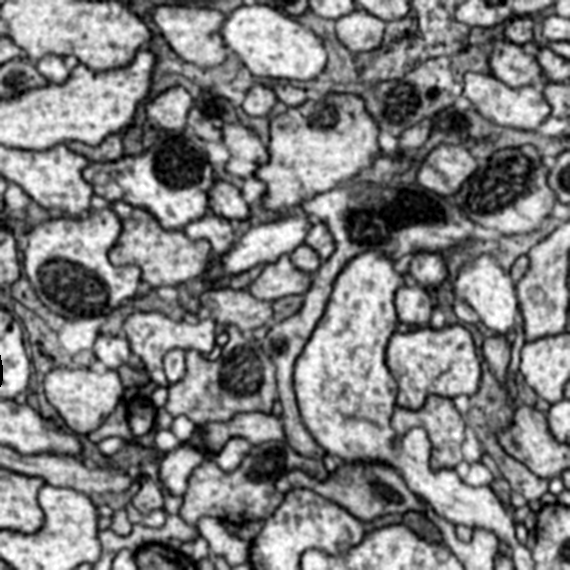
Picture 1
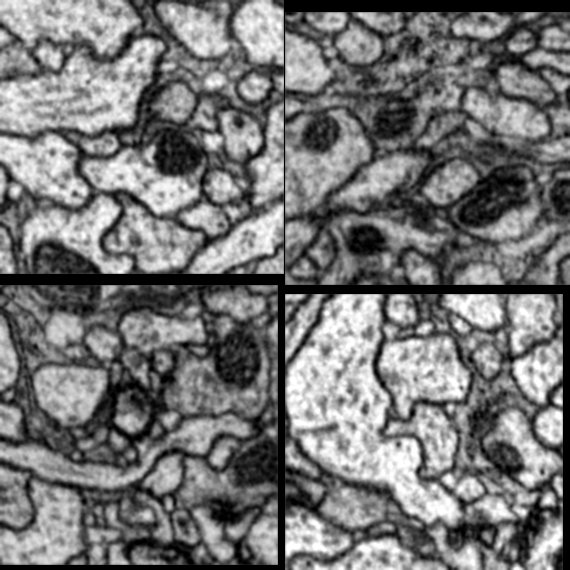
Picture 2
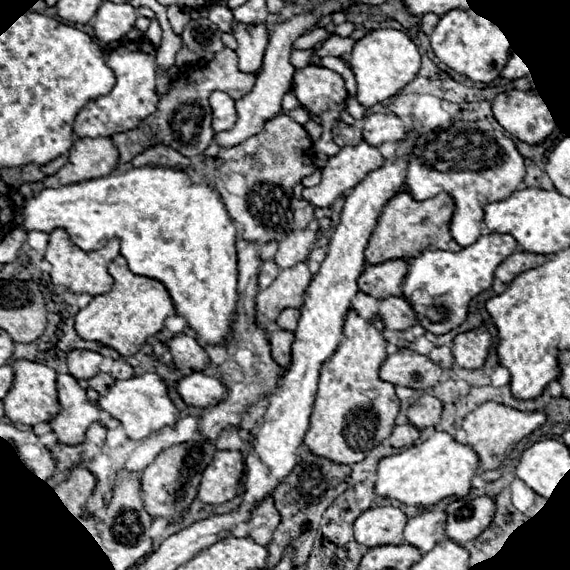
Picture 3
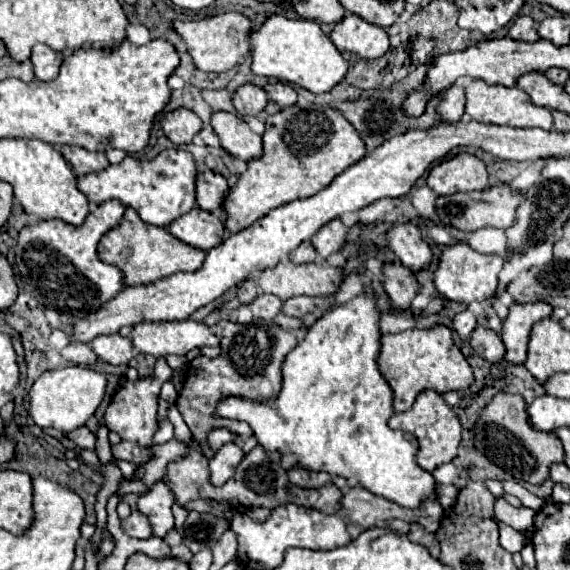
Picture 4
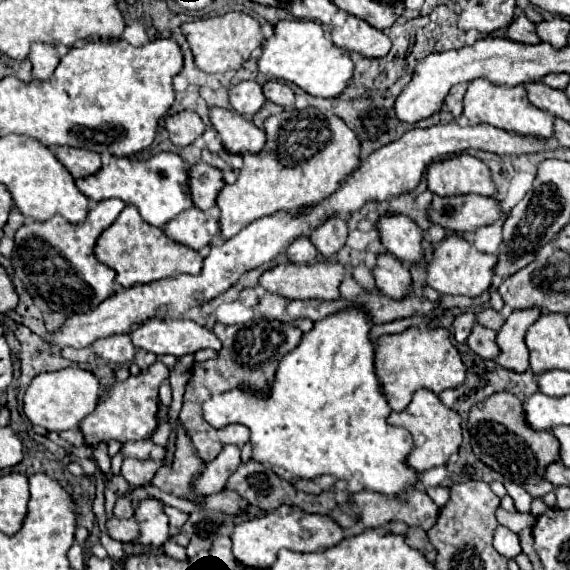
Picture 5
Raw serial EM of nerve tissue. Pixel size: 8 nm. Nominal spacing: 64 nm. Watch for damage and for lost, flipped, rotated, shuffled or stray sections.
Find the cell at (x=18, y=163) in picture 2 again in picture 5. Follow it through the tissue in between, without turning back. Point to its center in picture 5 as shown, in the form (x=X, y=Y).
(x=41, y=187)

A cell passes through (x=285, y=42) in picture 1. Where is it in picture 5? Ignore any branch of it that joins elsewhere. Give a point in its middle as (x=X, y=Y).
(x=299, y=53)

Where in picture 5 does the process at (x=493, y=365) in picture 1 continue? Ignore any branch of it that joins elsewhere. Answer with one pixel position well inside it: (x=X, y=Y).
(x=482, y=341)

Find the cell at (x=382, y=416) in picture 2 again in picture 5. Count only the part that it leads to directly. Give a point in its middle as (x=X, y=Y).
(x=326, y=414)

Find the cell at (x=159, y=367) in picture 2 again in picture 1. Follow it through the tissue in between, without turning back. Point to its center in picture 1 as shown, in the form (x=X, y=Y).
(x=175, y=360)

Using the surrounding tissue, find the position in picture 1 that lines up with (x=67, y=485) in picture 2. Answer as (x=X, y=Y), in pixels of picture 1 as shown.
(x=75, y=491)

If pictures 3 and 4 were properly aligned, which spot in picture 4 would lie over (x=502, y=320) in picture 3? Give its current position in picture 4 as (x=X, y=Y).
(x=136, y=124)

